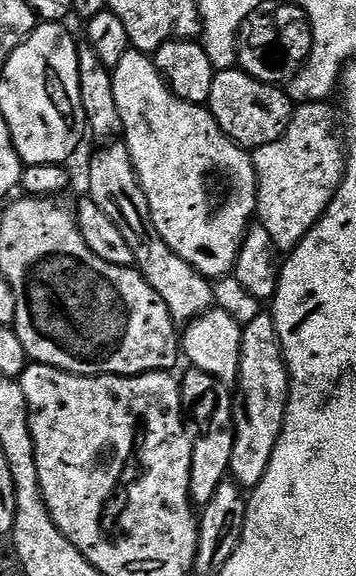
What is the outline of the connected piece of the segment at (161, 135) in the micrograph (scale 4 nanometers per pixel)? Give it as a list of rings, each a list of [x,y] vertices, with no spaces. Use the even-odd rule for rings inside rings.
[[[129,49],[124,53],[112,68],[112,93],[116,97],[121,138],[148,197],[152,221],[160,237],[207,279],[217,281],[229,276],[238,260],[242,238],[258,209],[253,158],[218,128],[218,122],[205,106],[173,95],[147,52]]]

